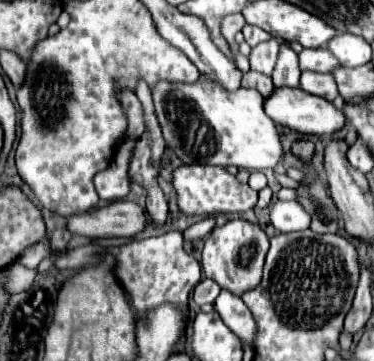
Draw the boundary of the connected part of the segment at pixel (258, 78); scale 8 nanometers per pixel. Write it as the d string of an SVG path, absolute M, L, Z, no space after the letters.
M249 70L249 72L245 72L245 74L243 74L241 86L251 86L251 88L259 90L265 98L273 92L273 82L271 82L271 76L265 76L265 74L255 72L255 70Z

